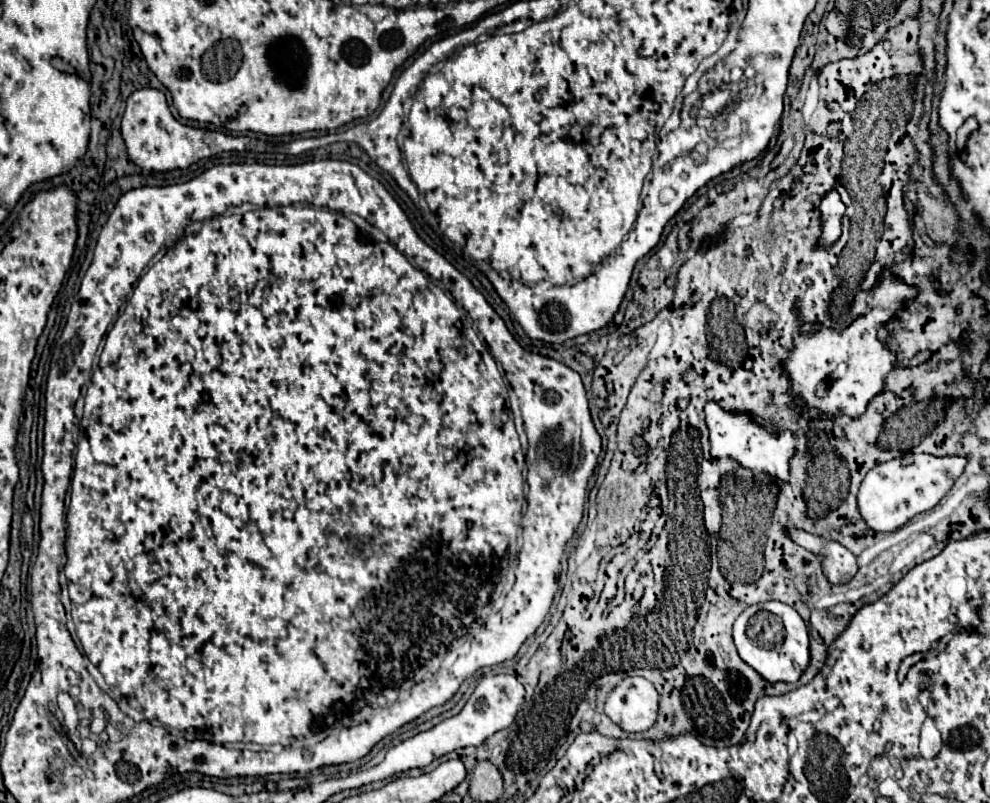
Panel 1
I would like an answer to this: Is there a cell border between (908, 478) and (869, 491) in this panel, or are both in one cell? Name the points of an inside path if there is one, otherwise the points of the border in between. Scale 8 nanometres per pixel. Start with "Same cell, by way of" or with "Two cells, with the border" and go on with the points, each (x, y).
Same cell, by way of (889, 491)

